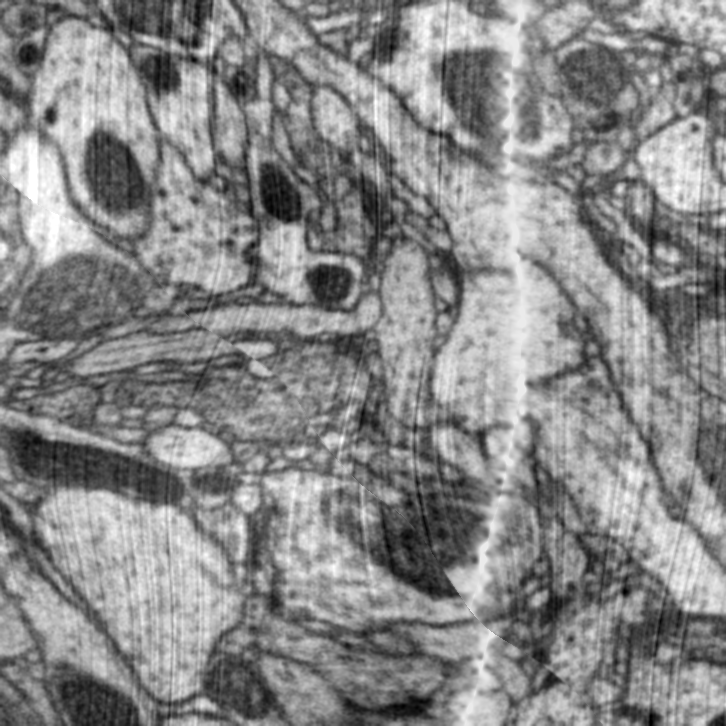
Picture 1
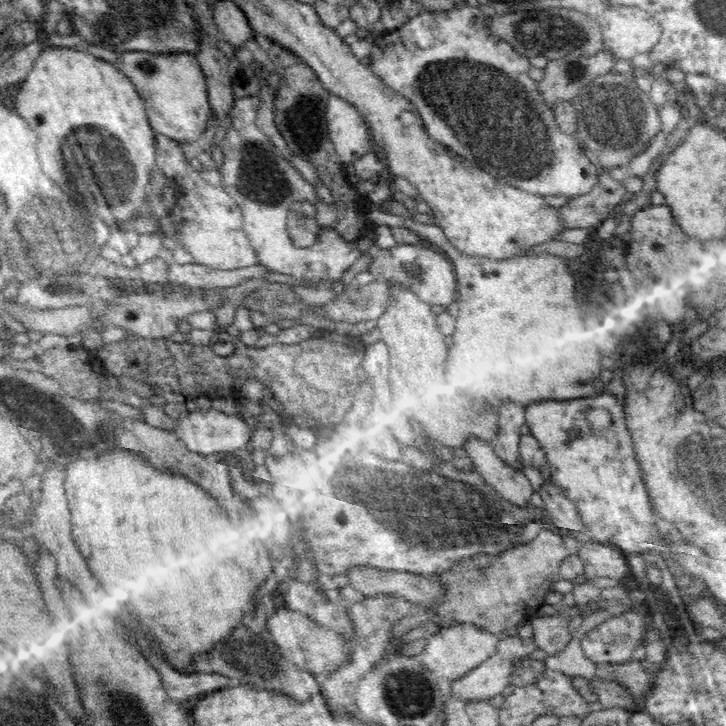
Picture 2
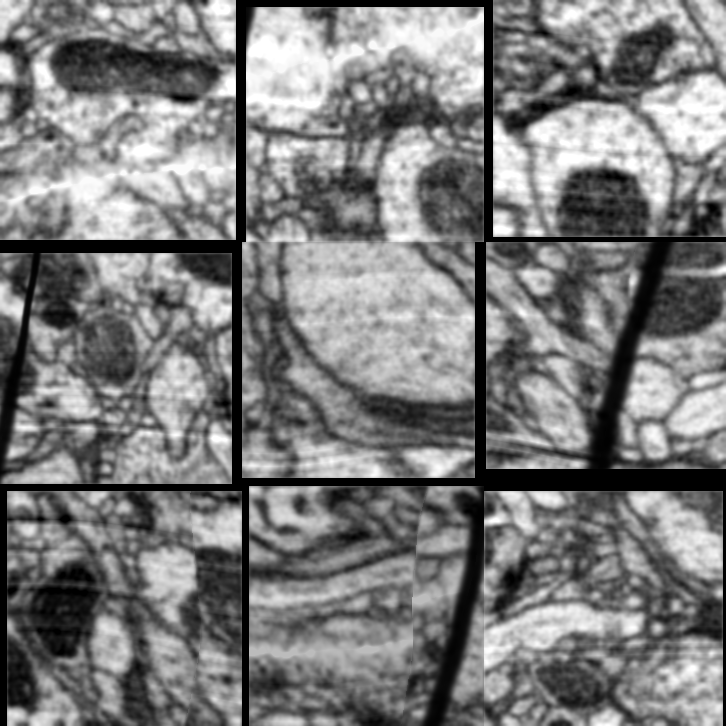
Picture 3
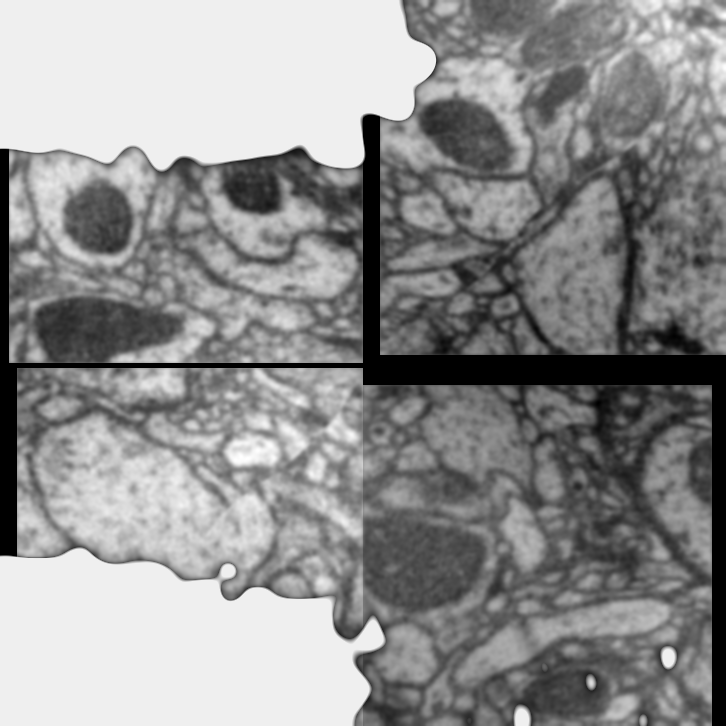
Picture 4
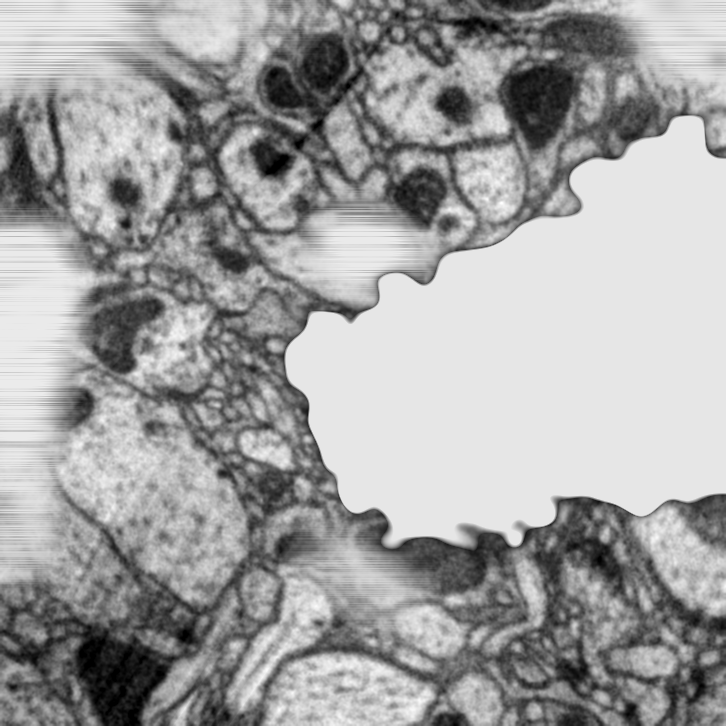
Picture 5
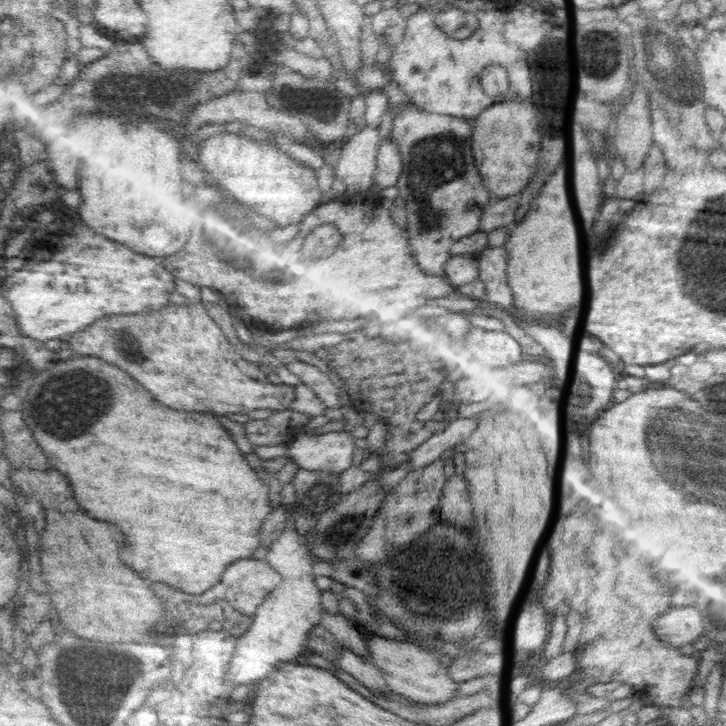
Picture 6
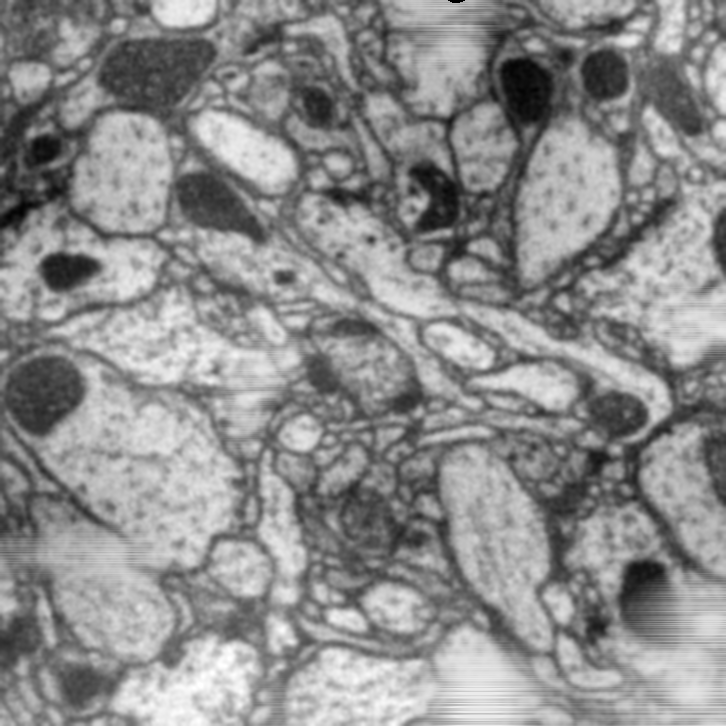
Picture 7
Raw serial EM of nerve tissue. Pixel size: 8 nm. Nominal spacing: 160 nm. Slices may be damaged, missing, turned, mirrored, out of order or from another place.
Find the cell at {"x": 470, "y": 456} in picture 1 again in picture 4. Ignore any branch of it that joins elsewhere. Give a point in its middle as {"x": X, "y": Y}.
{"x": 530, "y": 552}

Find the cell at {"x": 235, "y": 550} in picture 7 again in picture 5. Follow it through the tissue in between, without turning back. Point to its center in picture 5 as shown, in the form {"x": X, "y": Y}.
{"x": 258, "y": 589}

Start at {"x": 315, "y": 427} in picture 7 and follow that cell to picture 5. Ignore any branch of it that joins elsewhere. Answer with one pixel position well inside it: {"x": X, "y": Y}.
{"x": 266, "y": 447}

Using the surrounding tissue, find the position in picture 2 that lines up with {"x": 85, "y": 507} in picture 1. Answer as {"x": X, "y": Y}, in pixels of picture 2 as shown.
{"x": 117, "y": 494}

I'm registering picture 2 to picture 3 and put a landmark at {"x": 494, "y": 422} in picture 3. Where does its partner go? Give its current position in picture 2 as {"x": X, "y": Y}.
{"x": 229, "y": 651}

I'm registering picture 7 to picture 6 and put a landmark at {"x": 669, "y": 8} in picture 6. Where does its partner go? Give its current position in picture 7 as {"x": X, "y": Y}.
{"x": 665, "y": 33}

